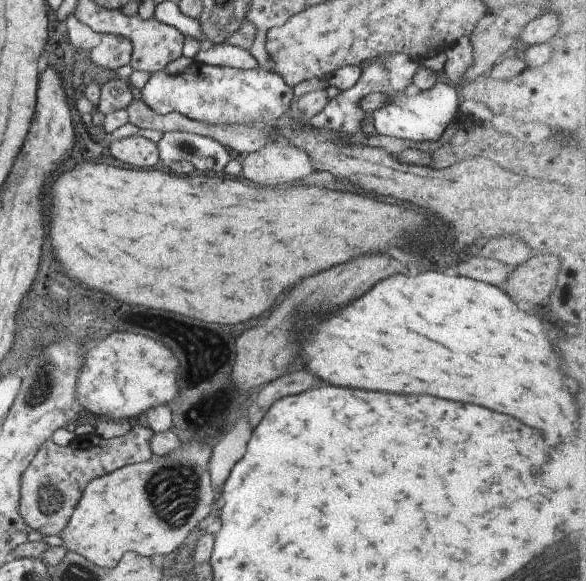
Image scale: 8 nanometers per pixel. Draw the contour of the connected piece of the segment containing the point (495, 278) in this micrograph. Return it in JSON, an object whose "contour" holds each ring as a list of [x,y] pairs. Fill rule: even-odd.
{"contour":[[[470,258],[470,260],[456,266],[456,274],[468,276],[468,278],[474,278],[474,280],[482,280],[483,283],[494,285],[504,291],[505,280],[511,269],[504,264],[492,262],[492,260]]]}

